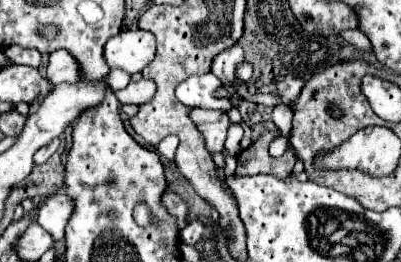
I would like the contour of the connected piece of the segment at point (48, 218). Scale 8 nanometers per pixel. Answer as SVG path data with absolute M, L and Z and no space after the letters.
M57 193L47 197L39 209L37 209L37 223L49 231L53 241L63 241L65 223L69 221L69 215L73 213L73 203L65 193Z

